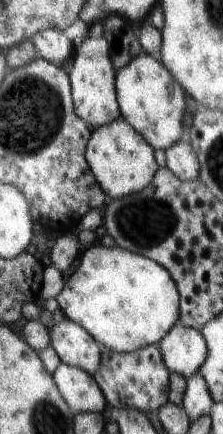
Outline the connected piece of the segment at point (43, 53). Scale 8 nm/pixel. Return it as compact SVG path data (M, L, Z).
M43 28L32 39L37 57L48 62L67 62L71 58L72 42L57 28Z

